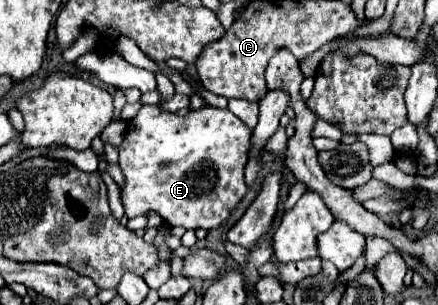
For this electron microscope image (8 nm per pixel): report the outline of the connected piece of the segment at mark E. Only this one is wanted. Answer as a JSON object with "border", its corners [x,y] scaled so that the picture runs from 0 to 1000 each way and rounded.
{"border":[[[326,348],[317,374],[295,393],[290,439],[272,479],[272,544],[285,577],[276,616],[276,662],[290,715],[317,702],[358,695],[390,741],[418,748],[495,748],[537,682],[537,669],[559,643],[564,603],[555,590],[555,557],[564,538],[573,420],[523,361],[491,348],[463,348],[454,361],[432,361],[422,380],[372,367],[358,348]]]}

